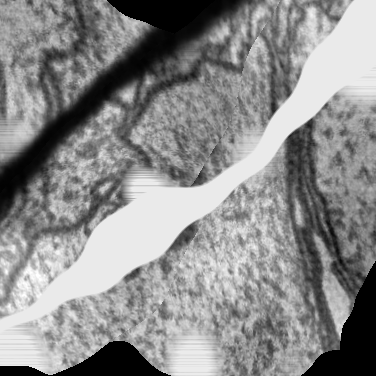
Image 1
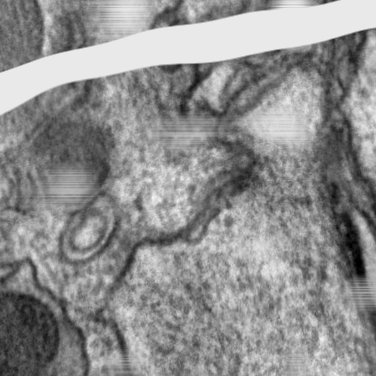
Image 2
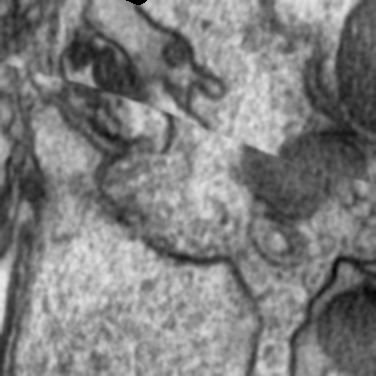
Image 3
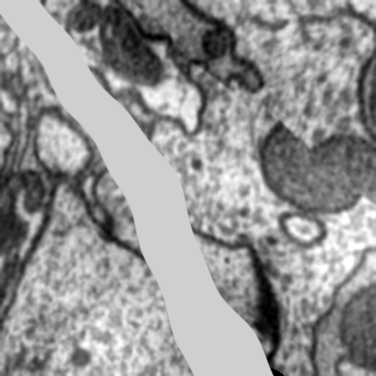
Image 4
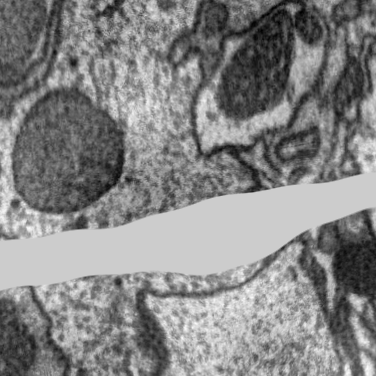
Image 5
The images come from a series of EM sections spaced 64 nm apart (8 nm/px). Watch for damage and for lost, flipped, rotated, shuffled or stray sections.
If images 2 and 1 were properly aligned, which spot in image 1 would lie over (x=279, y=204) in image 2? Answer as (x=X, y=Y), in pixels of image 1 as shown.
(x=235, y=215)

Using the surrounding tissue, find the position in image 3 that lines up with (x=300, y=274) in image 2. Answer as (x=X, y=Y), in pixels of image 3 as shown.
(x=69, y=305)

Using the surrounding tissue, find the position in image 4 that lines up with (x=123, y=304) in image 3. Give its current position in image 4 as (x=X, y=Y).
(x=110, y=302)

